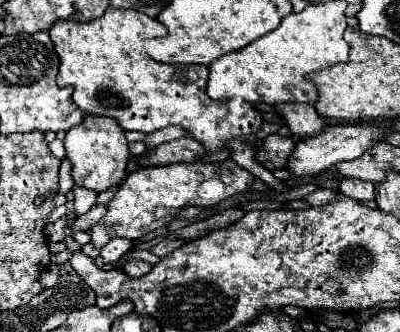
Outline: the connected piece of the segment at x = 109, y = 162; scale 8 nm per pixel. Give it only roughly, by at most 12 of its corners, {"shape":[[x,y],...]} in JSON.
{"shape":[[85,115],[67,131],[75,185],[101,193],[127,177],[125,131]]}

